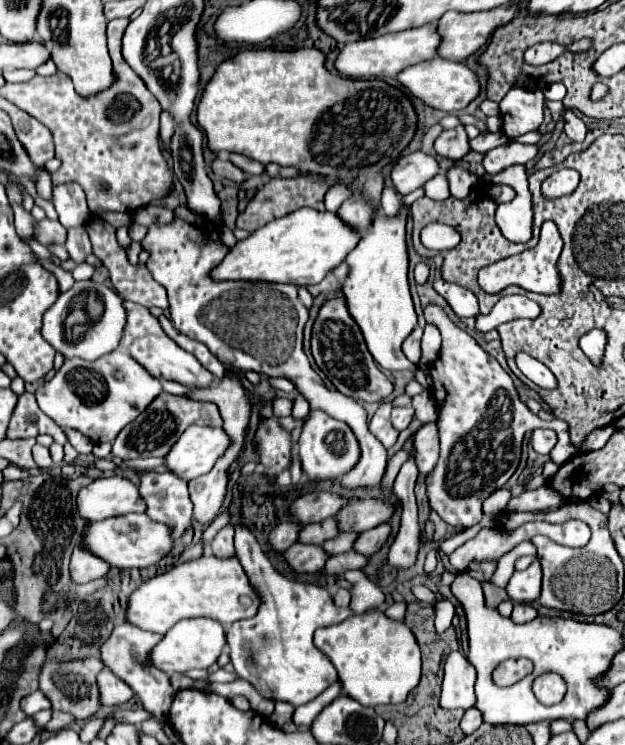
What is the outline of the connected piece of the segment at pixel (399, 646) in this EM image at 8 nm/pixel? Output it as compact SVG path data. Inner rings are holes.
M365 612L359 616L351 616L349 620L315 630L315 646L331 660L339 674L341 690L349 698L357 700L361 706L379 706L379 704L401 704L407 700L409 692L417 688L421 680L421 652L413 632L403 624L389 620L381 612Z

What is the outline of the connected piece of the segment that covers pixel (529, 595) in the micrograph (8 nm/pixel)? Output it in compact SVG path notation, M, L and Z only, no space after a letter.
M533 562L527 570L517 570L505 586L505 592L515 602L533 602L541 594L541 564Z

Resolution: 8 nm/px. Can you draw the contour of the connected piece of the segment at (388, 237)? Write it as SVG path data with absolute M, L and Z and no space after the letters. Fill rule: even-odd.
M423 188L403 196L401 214L395 218L377 214L371 230L361 238L361 242L349 252L349 276L343 284L343 296L349 302L349 312L359 322L365 336L367 348L373 358L385 370L407 370L413 364L401 352L403 340L417 326L417 314L413 310L413 300L407 282L407 246L405 246L405 218L407 208L425 194Z

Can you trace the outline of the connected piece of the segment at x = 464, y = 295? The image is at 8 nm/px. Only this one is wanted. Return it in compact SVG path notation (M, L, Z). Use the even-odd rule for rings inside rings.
M437 278L433 282L433 288L449 302L449 306L453 308L453 312L459 320L479 314L477 298L471 292L467 292L465 288L459 288L459 285L449 283L442 278Z

